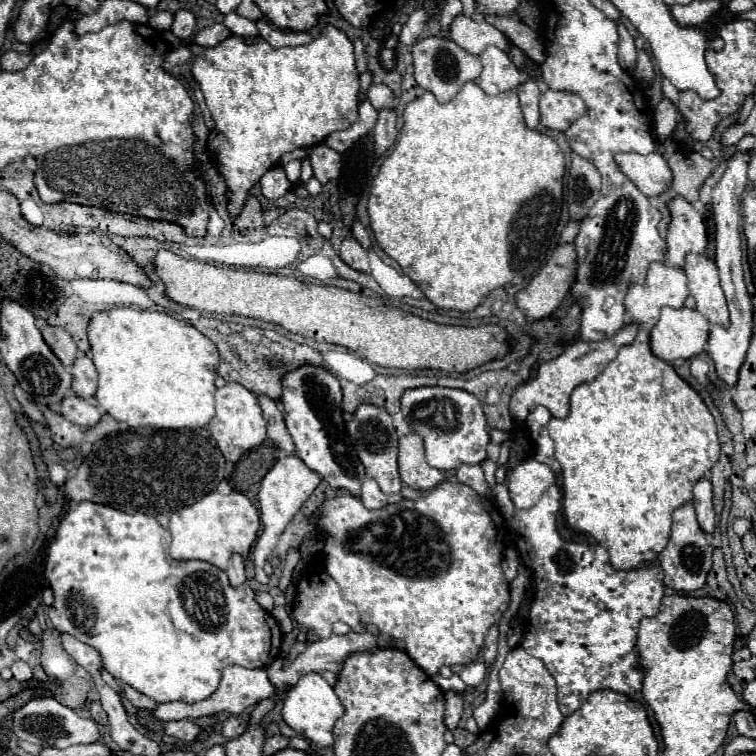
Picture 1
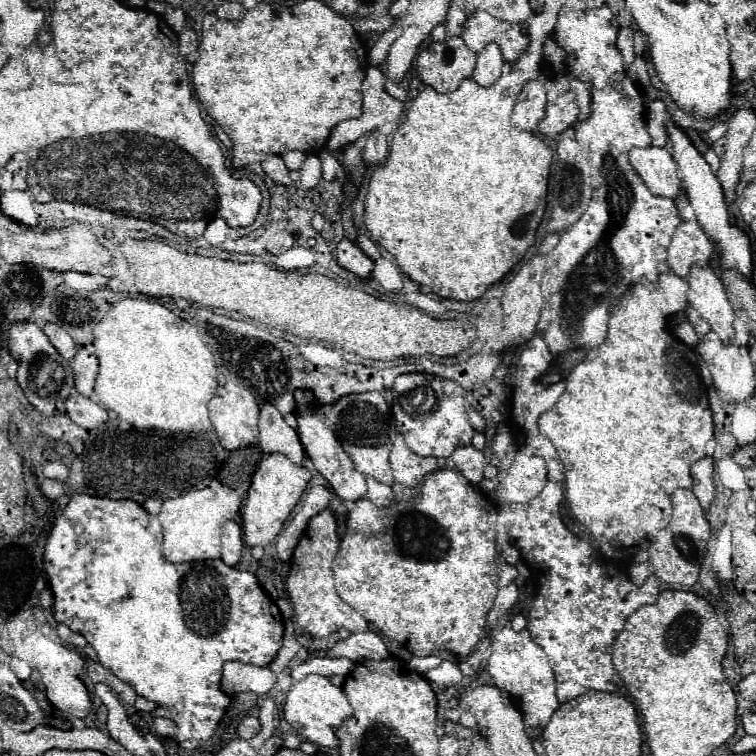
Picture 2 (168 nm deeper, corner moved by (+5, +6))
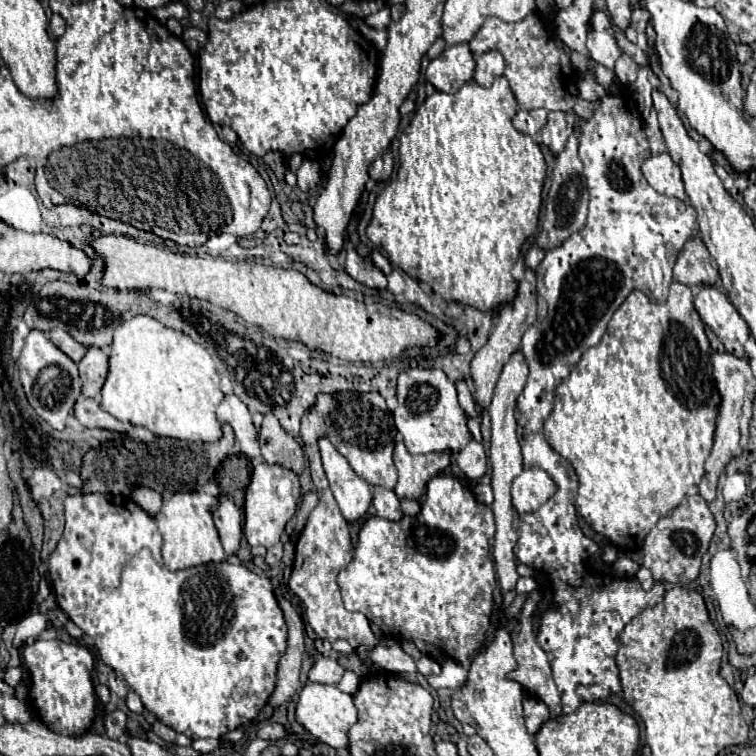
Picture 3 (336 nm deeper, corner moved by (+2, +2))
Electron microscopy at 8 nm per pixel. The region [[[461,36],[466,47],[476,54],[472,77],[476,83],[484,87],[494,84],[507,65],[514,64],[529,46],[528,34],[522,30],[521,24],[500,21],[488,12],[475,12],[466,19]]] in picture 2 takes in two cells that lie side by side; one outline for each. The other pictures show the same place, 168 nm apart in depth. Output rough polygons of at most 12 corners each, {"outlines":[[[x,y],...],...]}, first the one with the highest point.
{"outlines":[[[488,12],[466,19],[461,36],[475,54],[497,44],[506,65],[529,46],[521,24]],[[489,43],[476,53],[472,77],[489,87],[506,67],[498,45]]]}

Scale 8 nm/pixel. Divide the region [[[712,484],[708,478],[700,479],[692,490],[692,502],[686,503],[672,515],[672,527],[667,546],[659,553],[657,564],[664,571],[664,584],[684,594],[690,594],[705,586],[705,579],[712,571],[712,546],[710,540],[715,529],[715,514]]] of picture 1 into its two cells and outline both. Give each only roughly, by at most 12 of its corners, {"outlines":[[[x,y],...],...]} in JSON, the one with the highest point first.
{"outlines":[[[712,484],[693,485],[692,502],[699,528],[709,536],[715,529]],[[693,502],[672,515],[657,564],[664,584],[684,594],[705,586],[710,539]]]}

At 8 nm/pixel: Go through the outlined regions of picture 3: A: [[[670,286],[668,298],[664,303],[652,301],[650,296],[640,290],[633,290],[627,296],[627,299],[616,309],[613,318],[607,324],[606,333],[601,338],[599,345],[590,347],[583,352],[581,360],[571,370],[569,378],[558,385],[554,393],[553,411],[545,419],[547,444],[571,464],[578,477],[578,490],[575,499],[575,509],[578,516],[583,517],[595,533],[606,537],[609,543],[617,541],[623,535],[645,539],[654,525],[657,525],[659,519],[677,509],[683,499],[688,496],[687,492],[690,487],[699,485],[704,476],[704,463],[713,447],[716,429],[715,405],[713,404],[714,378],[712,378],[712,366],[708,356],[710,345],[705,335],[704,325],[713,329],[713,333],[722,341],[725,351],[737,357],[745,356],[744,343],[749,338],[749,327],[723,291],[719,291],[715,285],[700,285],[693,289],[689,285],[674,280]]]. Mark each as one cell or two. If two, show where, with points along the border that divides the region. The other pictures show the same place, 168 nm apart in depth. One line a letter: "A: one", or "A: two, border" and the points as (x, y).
A: two, border (695, 289), (692, 303), (698, 317), (704, 324)

